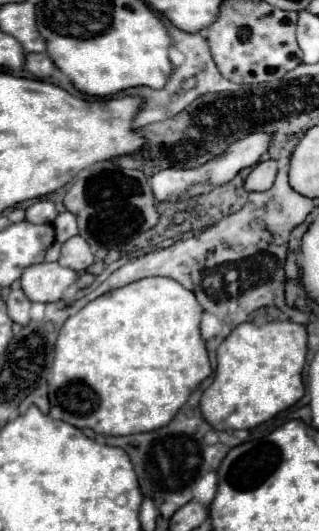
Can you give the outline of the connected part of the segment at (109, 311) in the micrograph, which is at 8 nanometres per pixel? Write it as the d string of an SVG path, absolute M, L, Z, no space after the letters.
M162 276L142 278L88 302L78 314L64 322L58 334L48 378L50 416L76 428L92 428L106 436L128 436L166 426L192 390L212 374L206 344L198 330L200 316L202 306L196 296L176 280Z

